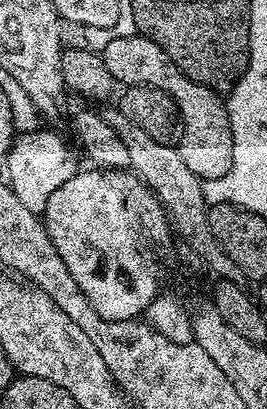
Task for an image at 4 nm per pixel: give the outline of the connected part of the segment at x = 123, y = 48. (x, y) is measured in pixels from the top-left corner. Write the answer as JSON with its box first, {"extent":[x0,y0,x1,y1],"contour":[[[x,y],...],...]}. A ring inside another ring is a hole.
{"extent":[101,35,233,181],"contour":[[[142,35],[134,36],[115,37],[101,49],[105,67],[109,67],[109,75],[123,87],[148,85],[168,93],[179,109],[181,136],[177,148],[181,159],[185,159],[189,171],[193,171],[200,181],[221,179],[221,175],[225,175],[233,163],[233,131],[224,98],[208,85],[185,76],[169,59],[169,55],[157,47],[157,43]]]}

